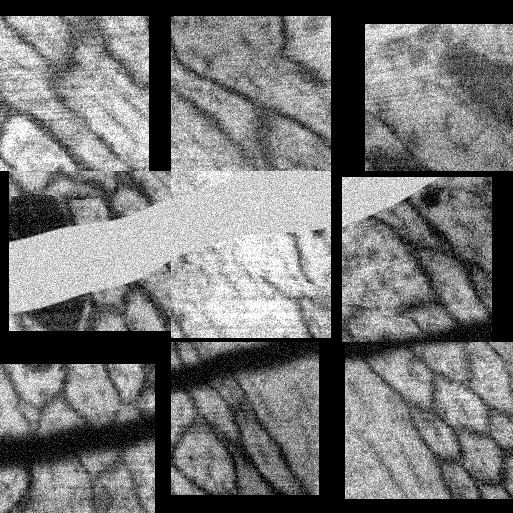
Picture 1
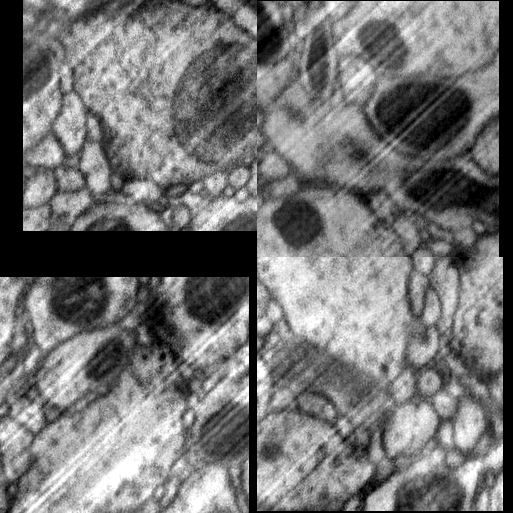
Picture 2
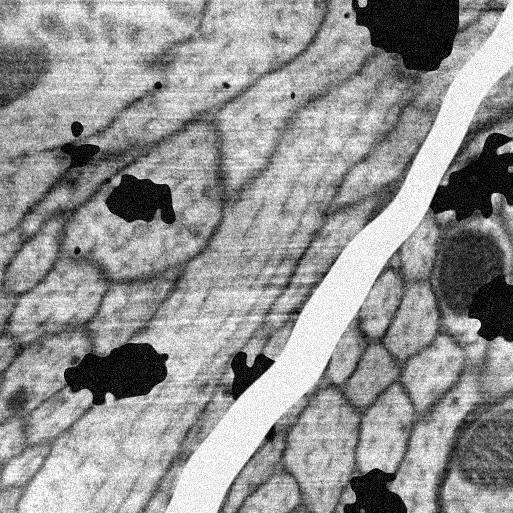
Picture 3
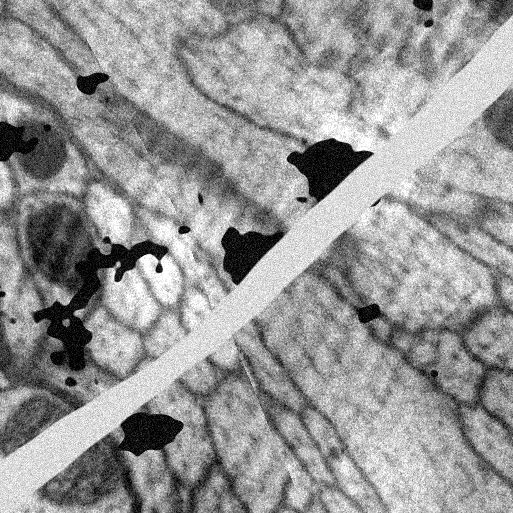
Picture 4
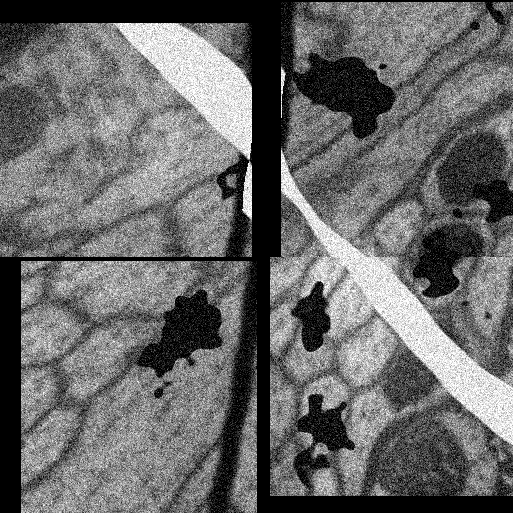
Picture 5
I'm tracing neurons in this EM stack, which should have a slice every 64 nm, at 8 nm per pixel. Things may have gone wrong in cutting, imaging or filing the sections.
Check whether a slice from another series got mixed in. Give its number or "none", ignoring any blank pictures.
2

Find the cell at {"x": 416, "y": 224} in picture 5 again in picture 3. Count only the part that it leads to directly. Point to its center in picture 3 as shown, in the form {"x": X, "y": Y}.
{"x": 417, "y": 254}

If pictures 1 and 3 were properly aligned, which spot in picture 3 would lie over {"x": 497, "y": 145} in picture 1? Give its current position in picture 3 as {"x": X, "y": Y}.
{"x": 29, "y": 107}

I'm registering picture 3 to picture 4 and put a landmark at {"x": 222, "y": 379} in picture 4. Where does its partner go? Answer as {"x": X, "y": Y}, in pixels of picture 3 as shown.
{"x": 348, "y": 380}

